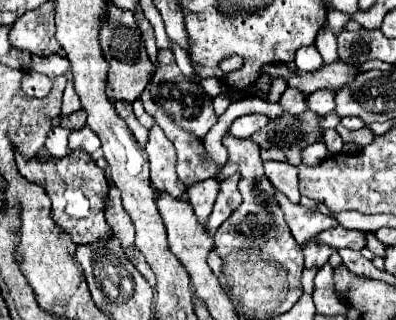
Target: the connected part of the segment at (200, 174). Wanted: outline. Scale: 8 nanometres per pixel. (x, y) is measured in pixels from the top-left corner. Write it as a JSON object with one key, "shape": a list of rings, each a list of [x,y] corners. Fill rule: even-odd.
{"shape":[[[145,90],[141,94],[141,100],[143,100],[145,110],[155,118],[155,122],[161,126],[165,136],[177,148],[177,174],[179,174],[179,180],[185,186],[189,186],[189,184],[193,184],[197,180],[215,178],[217,172],[219,172],[219,166],[205,160],[203,142],[199,138],[195,138],[193,134],[187,134],[185,130],[181,130],[177,124],[173,124],[173,120],[163,112],[163,108],[153,102],[149,90]]]}

